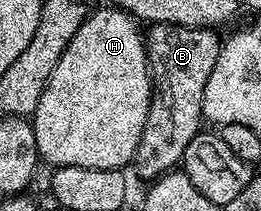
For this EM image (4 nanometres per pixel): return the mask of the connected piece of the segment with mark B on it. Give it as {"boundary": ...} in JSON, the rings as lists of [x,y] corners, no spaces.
{"boundary":[[[165,22],[149,25],[146,30],[146,45],[148,48],[148,69],[152,71],[152,103],[150,112],[146,116],[144,131],[136,149],[134,167],[147,180],[155,180],[161,174],[175,171],[184,161],[184,153],[194,140],[194,136],[201,133],[200,122],[204,117],[204,93],[206,80],[210,80],[210,72],[214,72],[214,64],[218,64],[218,56],[222,45],[217,31],[212,28],[198,26],[175,26]]]}

